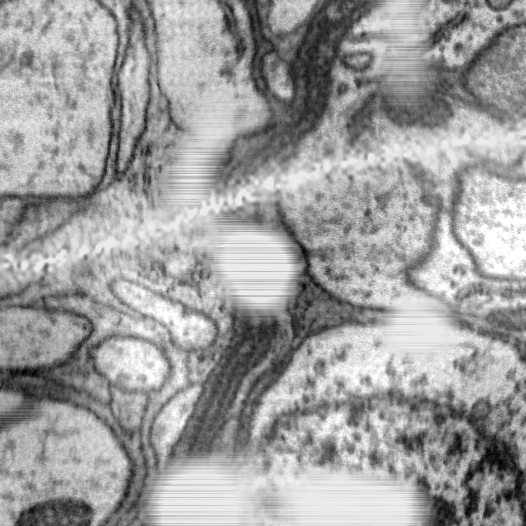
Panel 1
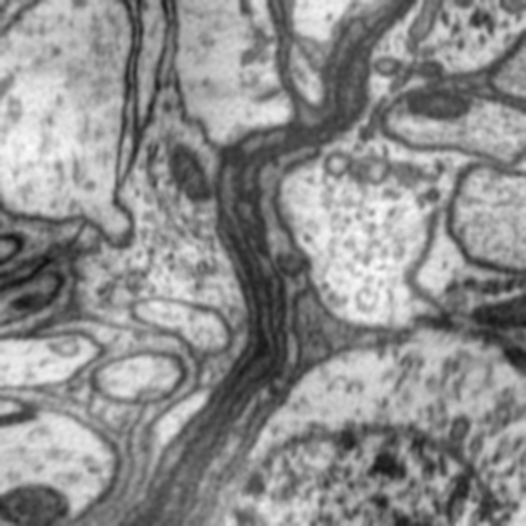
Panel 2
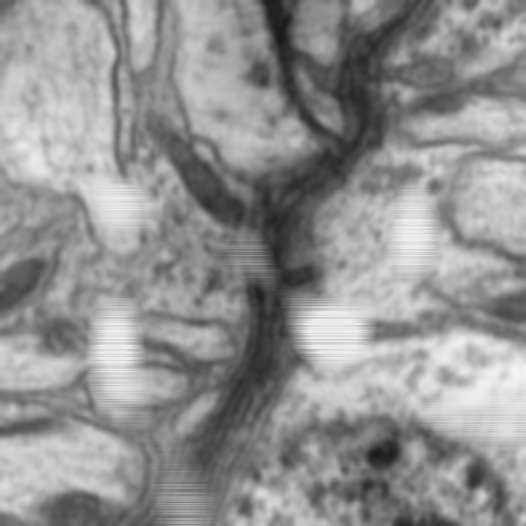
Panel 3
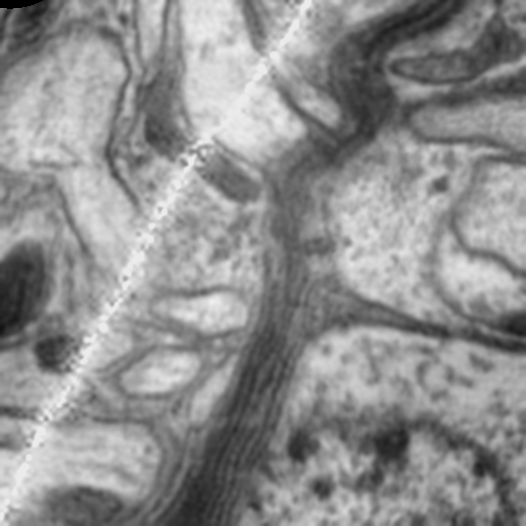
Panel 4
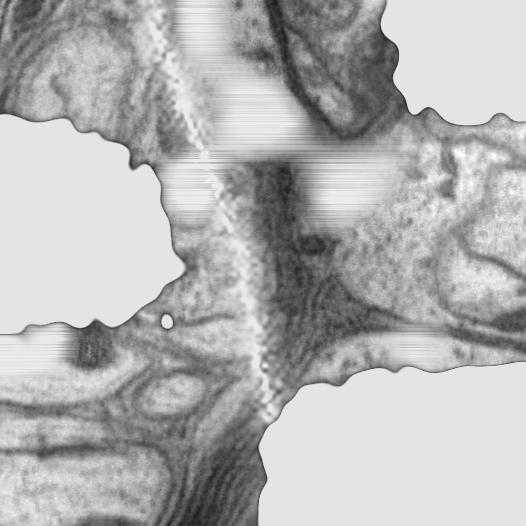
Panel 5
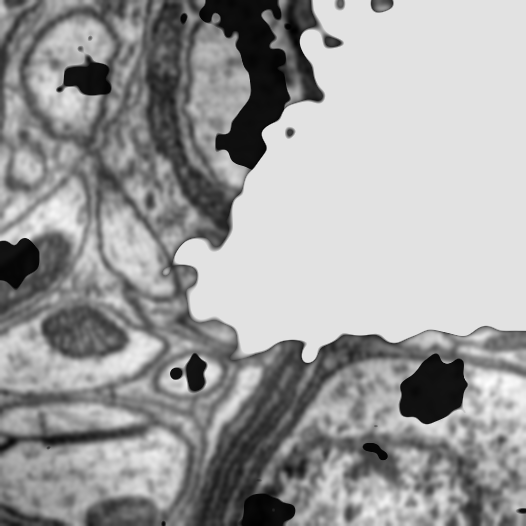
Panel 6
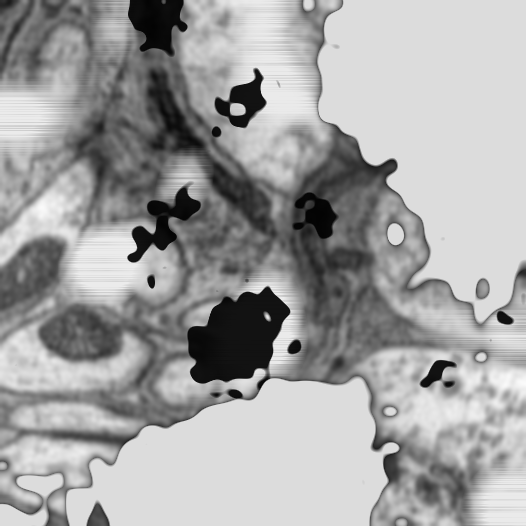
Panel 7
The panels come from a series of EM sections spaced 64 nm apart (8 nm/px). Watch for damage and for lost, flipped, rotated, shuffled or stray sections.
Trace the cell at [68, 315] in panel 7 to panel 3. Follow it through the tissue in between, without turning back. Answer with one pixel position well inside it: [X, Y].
[36, 362]

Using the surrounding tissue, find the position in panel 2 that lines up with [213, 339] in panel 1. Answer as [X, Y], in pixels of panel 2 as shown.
[218, 346]

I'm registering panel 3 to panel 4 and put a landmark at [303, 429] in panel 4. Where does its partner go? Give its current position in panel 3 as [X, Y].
[296, 442]

